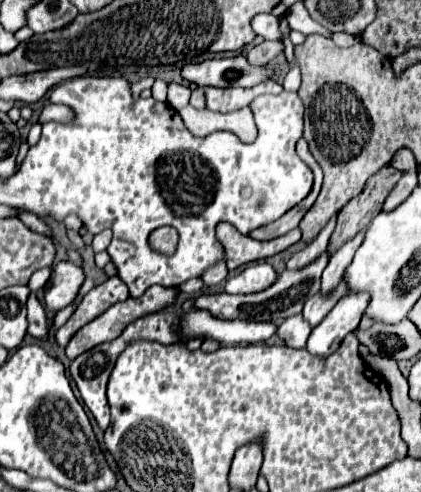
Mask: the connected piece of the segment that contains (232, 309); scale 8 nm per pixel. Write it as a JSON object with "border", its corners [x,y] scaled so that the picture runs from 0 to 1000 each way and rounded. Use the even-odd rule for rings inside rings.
{"border":[[[770,510],[751,530],[741,530],[736,539],[717,543],[717,547],[698,547],[698,551],[675,551],[651,579],[641,579],[632,591],[613,591],[599,600],[546,600],[546,596],[480,596],[461,608],[461,624],[466,628],[489,628],[499,632],[504,644],[513,648],[575,648],[575,652],[651,652],[651,648],[679,648],[694,640],[708,640],[722,624],[722,616],[736,608],[736,600],[760,591],[760,559],[770,551],[770,543],[779,539],[779,510]]]}

